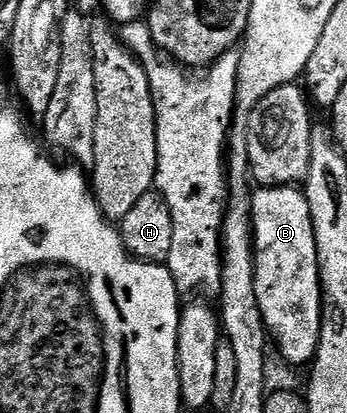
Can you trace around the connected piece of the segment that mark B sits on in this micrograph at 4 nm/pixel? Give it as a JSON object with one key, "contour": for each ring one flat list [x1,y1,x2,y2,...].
{"contour":[[294,185,255,190,250,212,254,218,256,301,260,301,269,338,278,342,278,351,288,362,313,364,322,329,322,282,306,192]]}

